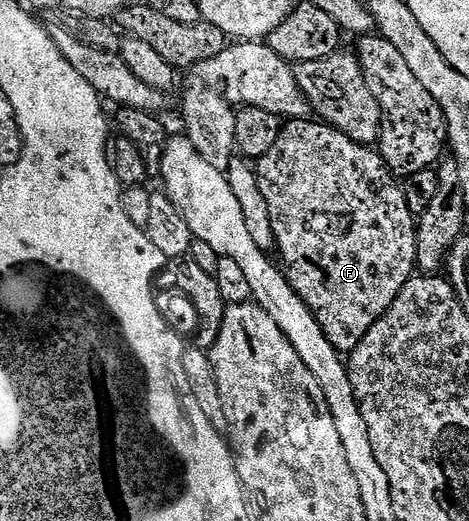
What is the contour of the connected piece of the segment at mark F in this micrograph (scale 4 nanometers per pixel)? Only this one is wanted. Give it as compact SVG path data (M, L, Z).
M316 118L289 119L281 127L278 142L274 142L274 146L270 146L270 150L266 150L263 158L255 161L254 167L258 186L262 190L262 198L266 200L270 224L273 226L274 248L276 252L280 251L280 256L284 259L283 267L286 269L288 285L302 298L302 302L312 312L318 326L322 326L326 338L335 346L336 351L341 354L351 354L362 343L365 334L379 322L382 316L386 315L389 306L396 301L398 294L406 286L406 282L412 279L417 271L416 226L418 220L413 216L410 206L406 206L401 181L389 170L379 151L354 142L346 134L342 134L338 129L332 128Z

